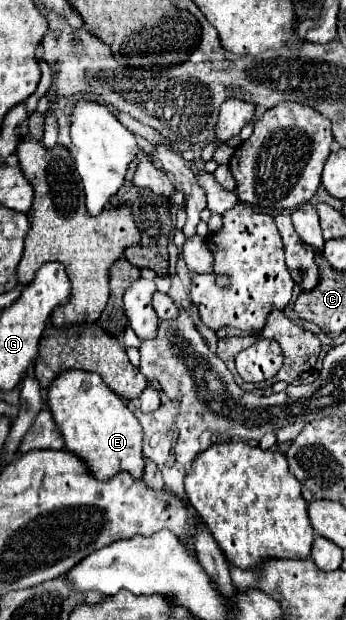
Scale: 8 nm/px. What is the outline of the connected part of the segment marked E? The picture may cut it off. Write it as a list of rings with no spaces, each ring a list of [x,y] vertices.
[[[67,369],[59,373],[47,389],[47,407],[51,409],[53,421],[65,439],[65,449],[81,457],[95,477],[105,481],[119,471],[129,471],[133,477],[143,475],[141,425],[125,401],[107,389],[105,381],[101,381],[97,373],[81,369]]]

